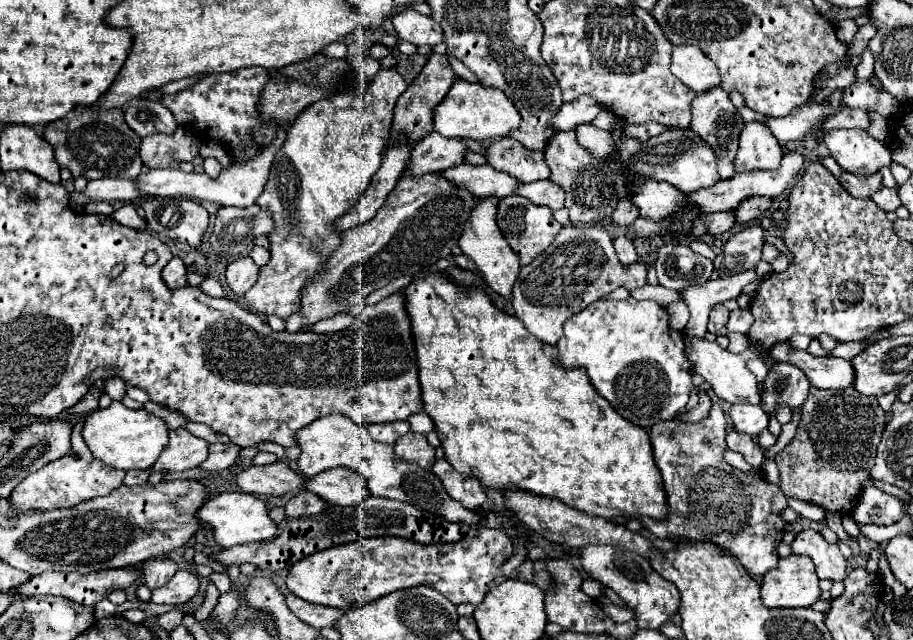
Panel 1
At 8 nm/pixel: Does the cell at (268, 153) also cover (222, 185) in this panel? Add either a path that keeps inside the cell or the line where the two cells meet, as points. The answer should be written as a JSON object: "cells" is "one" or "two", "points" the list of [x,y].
{"cells":"one","points":[[255,176]]}

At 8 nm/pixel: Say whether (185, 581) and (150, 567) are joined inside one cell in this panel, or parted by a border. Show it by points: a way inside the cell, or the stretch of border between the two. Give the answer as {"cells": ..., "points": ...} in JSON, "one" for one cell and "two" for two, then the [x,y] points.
{"cells":"two","points":[[151,590],[157,589],[158,587],[165,585],[170,579],[172,579],[172,577],[174,577],[174,575],[179,570]]}

